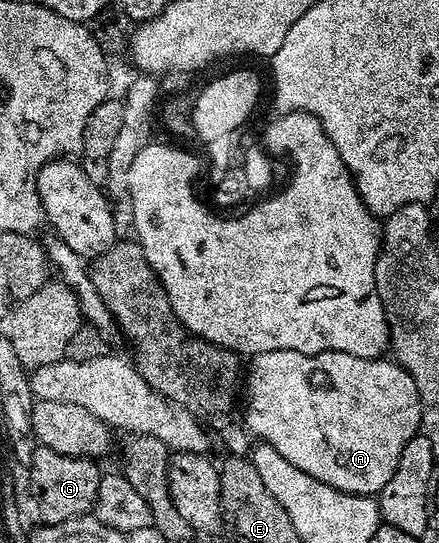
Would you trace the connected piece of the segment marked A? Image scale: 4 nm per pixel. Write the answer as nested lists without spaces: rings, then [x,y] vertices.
[[[271,350],[252,357],[243,384],[243,423],[258,441],[269,444],[291,466],[299,466],[311,478],[340,492],[373,496],[395,474],[403,446],[418,435],[421,427],[421,399],[413,376],[389,358],[368,360],[346,352],[320,352],[308,356],[295,350]]]

